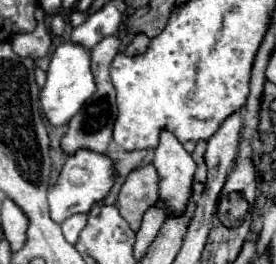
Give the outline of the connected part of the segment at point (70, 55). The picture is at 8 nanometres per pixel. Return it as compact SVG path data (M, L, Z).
M73 42L61 44L51 56L47 82L41 90L41 108L47 122L53 126L67 124L79 112L79 108L89 100L89 96L93 96L93 92L95 92L95 84L93 84L93 74L91 74L89 52Z

